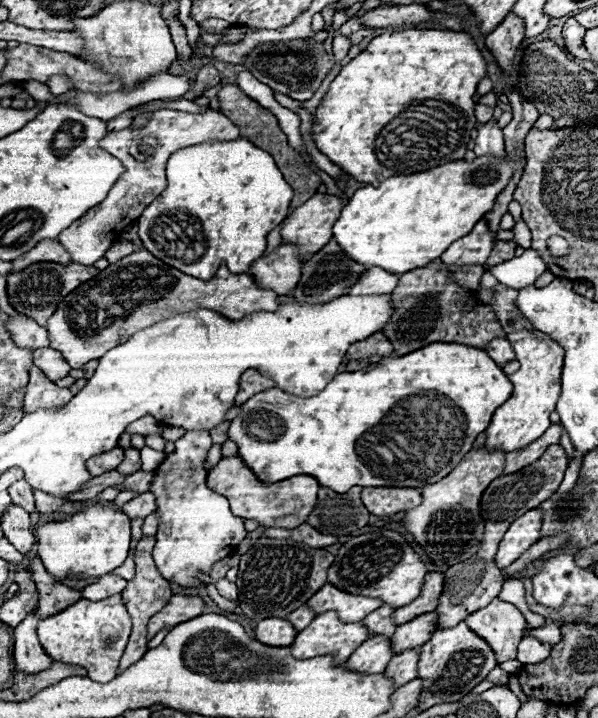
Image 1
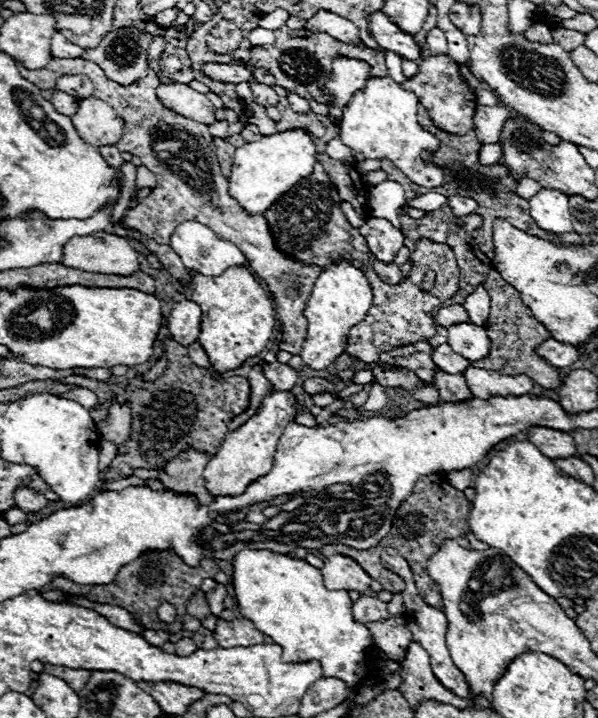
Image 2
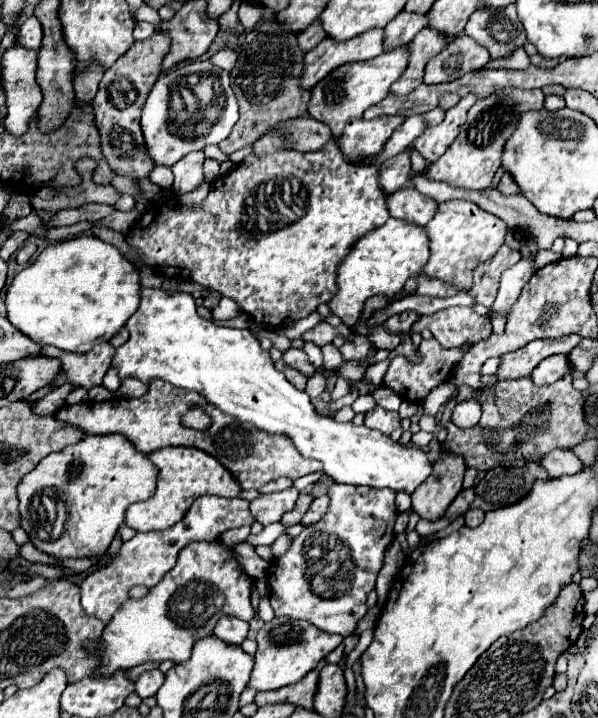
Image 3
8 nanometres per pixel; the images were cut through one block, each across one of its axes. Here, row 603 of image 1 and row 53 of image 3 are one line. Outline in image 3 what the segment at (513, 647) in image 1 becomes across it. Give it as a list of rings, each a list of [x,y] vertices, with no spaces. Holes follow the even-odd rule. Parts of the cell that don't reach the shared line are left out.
[[[508,4],[508,8],[502,8],[500,12],[492,12],[492,8],[478,8],[470,16],[464,32],[478,44],[484,44],[492,58],[506,56],[510,50],[526,42],[524,26],[516,16],[514,4]]]

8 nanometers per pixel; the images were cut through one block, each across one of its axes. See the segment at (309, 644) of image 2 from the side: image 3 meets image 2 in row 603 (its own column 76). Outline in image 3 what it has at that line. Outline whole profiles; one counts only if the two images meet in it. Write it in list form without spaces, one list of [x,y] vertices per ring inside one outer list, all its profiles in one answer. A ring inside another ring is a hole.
[[[84,234],[46,246],[22,272],[18,272],[6,292],[6,310],[8,320],[34,342],[52,344],[66,352],[90,352],[98,342],[110,340],[138,310],[140,292],[140,270],[116,246],[94,234]]]

